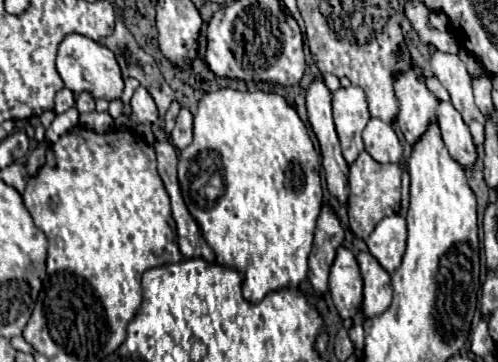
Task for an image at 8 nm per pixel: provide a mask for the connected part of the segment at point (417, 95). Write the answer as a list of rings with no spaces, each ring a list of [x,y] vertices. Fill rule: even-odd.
[[[409,58],[407,68],[393,72],[393,90],[399,102],[397,126],[409,144],[417,142],[421,132],[425,132],[429,120],[435,118],[437,98],[425,84],[423,68]]]

